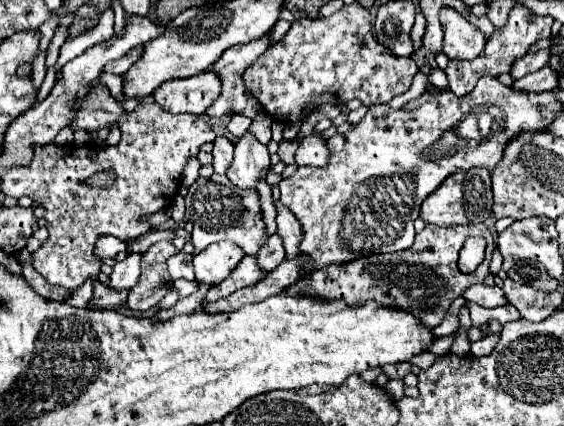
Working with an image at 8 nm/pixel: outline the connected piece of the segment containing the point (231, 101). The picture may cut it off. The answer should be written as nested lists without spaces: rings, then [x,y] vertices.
[[[268,36],[262,40],[252,40],[250,44],[242,44],[242,48],[230,48],[224,52],[214,64],[210,64],[208,72],[214,72],[222,82],[222,94],[206,110],[206,116],[220,118],[228,110],[254,118],[258,114],[258,100],[246,92],[242,84],[242,72],[270,46]]]

